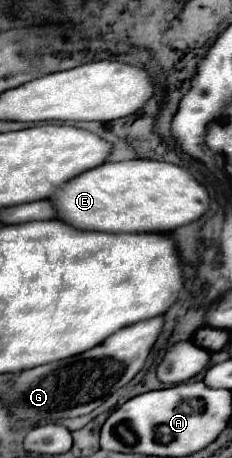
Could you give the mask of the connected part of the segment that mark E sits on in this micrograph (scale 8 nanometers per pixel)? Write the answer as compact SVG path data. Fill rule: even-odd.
M153 159L103 163L65 183L51 199L59 219L77 229L107 233L175 231L177 227L197 221L209 209L209 193L191 171Z

